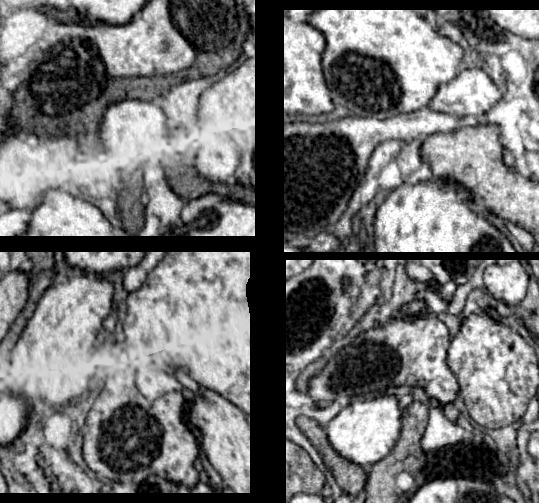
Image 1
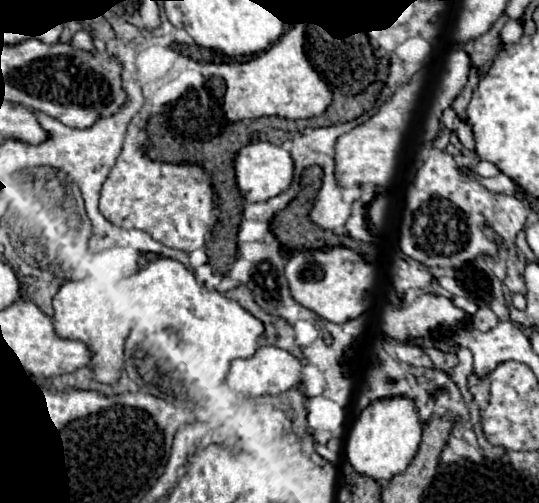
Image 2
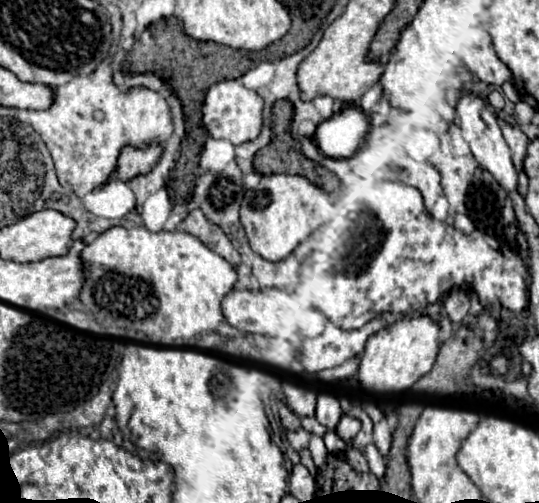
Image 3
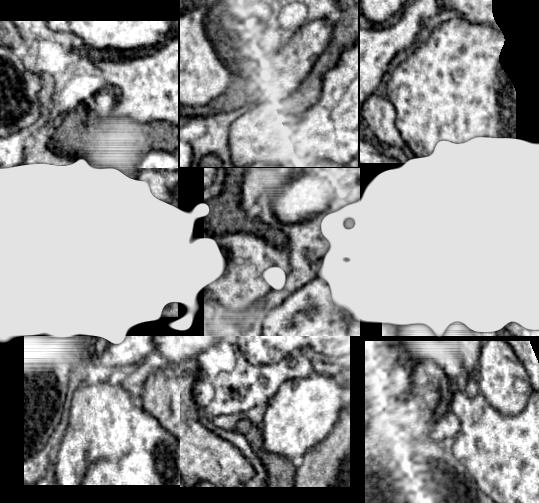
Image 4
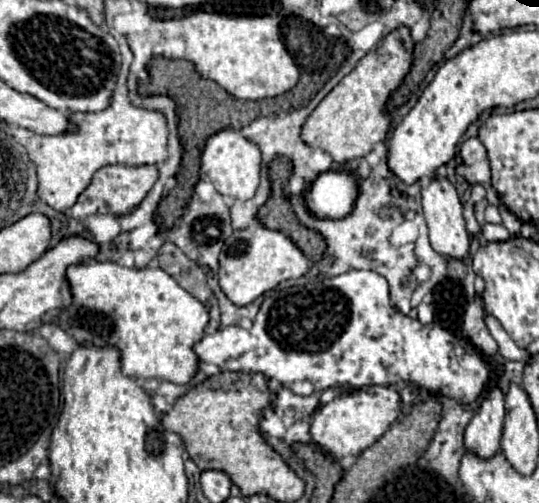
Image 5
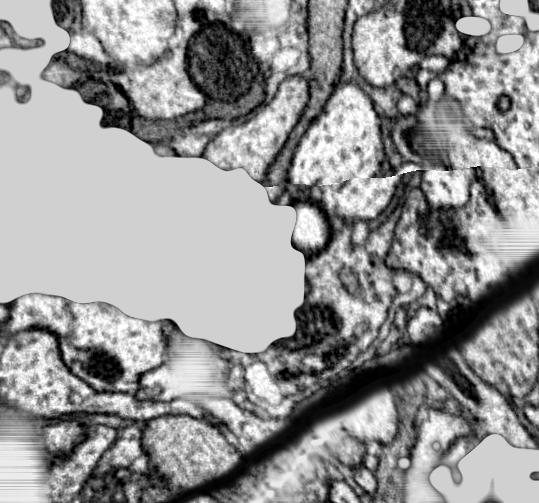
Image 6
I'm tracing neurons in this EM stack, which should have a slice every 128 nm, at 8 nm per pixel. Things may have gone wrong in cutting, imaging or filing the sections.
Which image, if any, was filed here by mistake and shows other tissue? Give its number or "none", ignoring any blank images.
none

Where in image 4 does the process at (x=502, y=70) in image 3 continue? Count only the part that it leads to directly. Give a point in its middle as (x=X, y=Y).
(x=380, y=113)

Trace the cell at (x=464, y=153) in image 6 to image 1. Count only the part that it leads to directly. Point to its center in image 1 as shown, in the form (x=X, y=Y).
(x=239, y=453)

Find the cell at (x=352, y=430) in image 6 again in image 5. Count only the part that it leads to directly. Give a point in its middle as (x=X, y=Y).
(x=351, y=423)

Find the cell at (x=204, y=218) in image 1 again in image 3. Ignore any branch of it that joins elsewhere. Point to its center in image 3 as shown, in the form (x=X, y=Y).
(x=282, y=209)

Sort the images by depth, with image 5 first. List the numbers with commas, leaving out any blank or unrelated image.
5, 3, 4, 2, 1, 6

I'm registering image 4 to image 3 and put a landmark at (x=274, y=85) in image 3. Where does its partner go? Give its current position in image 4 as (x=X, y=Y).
(x=219, y=137)

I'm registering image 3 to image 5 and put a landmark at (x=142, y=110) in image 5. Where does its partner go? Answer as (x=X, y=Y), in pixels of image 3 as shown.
(x=149, y=71)

